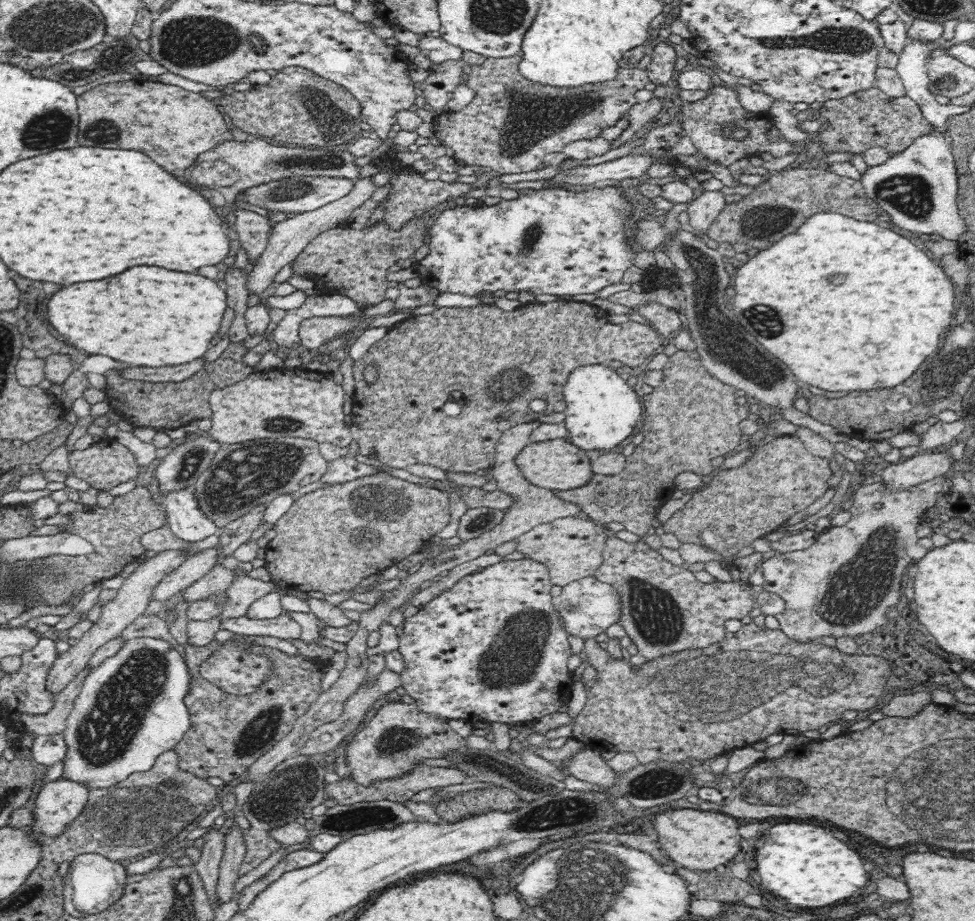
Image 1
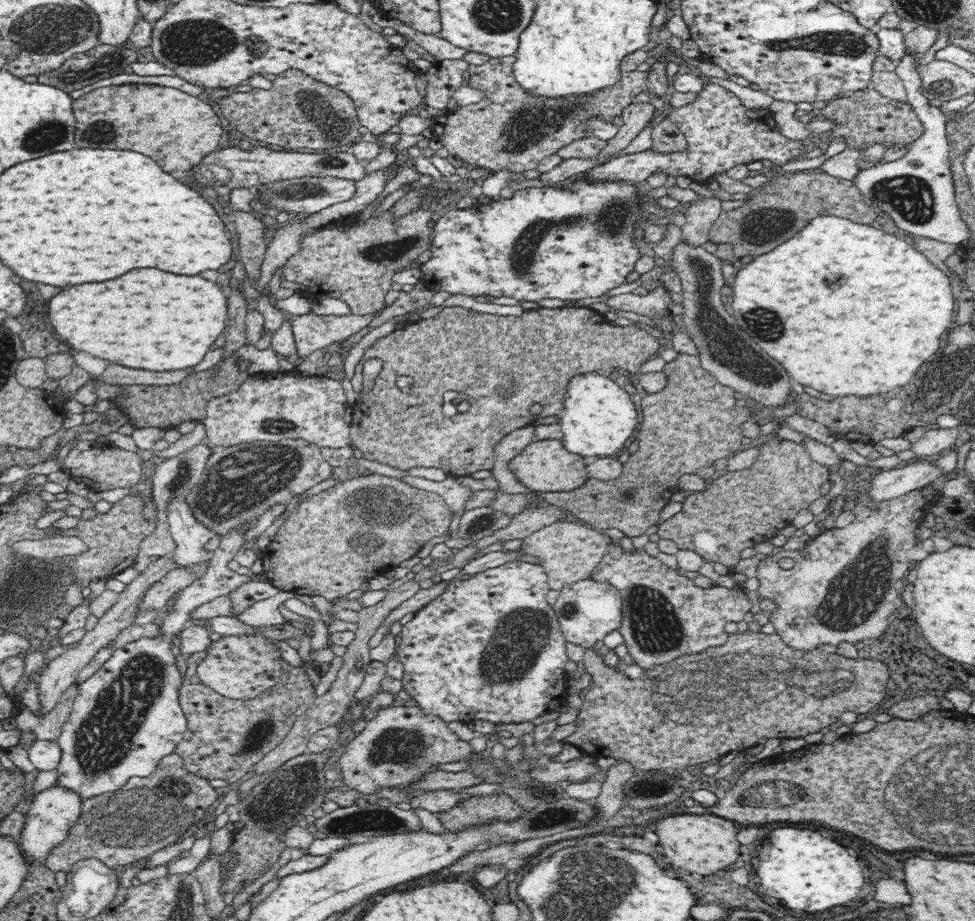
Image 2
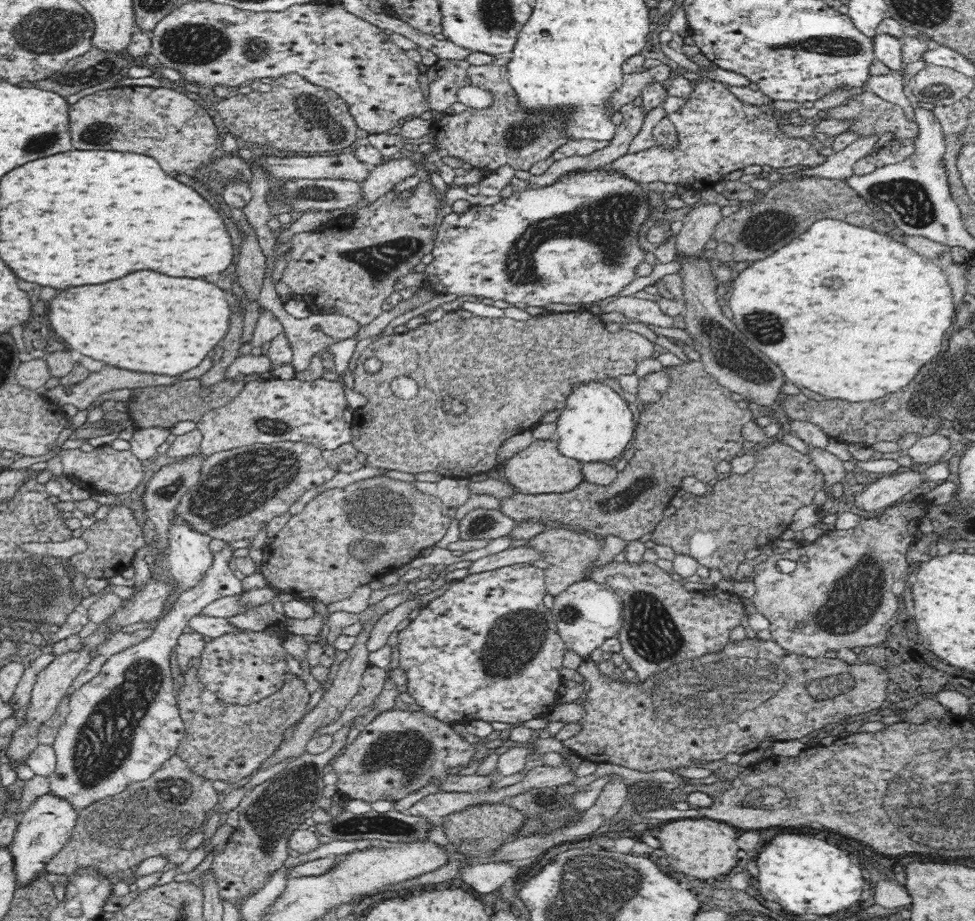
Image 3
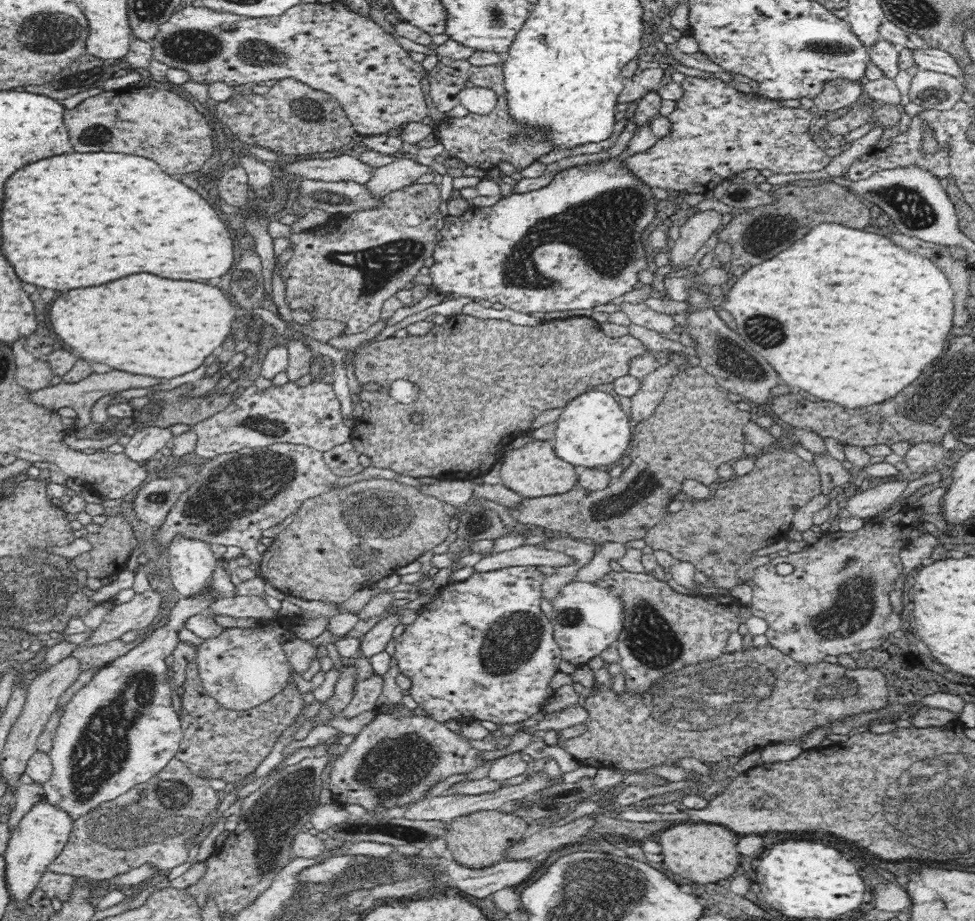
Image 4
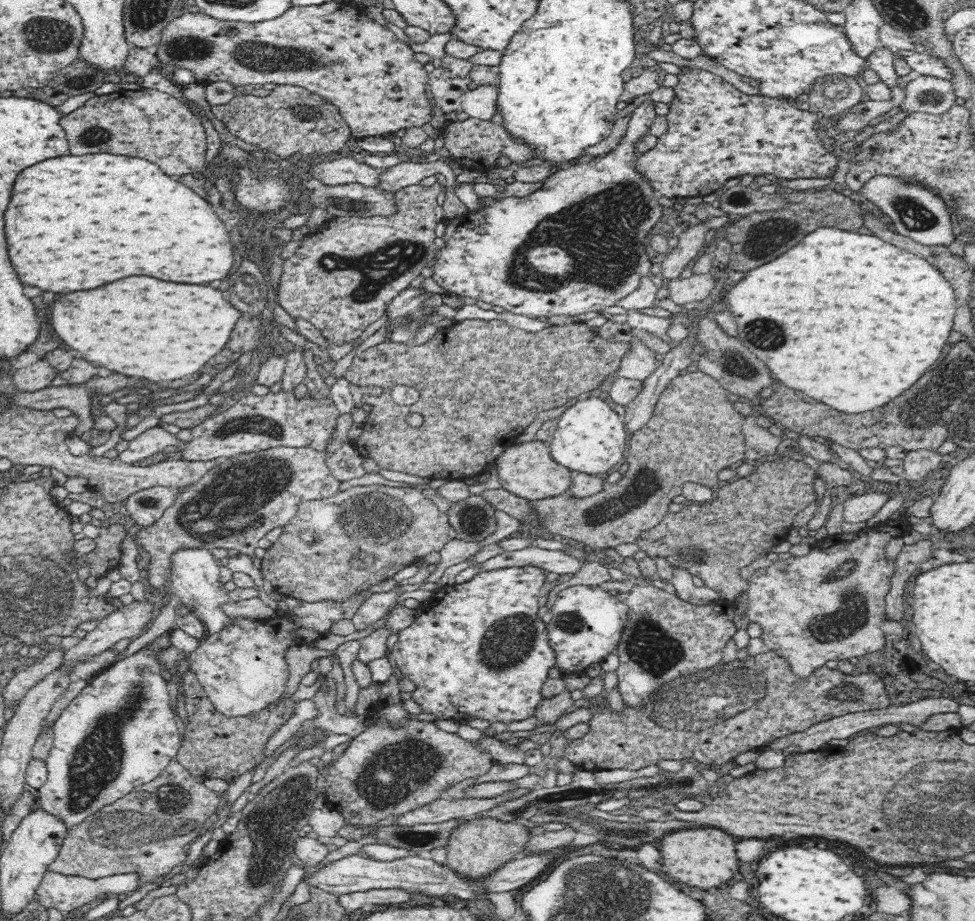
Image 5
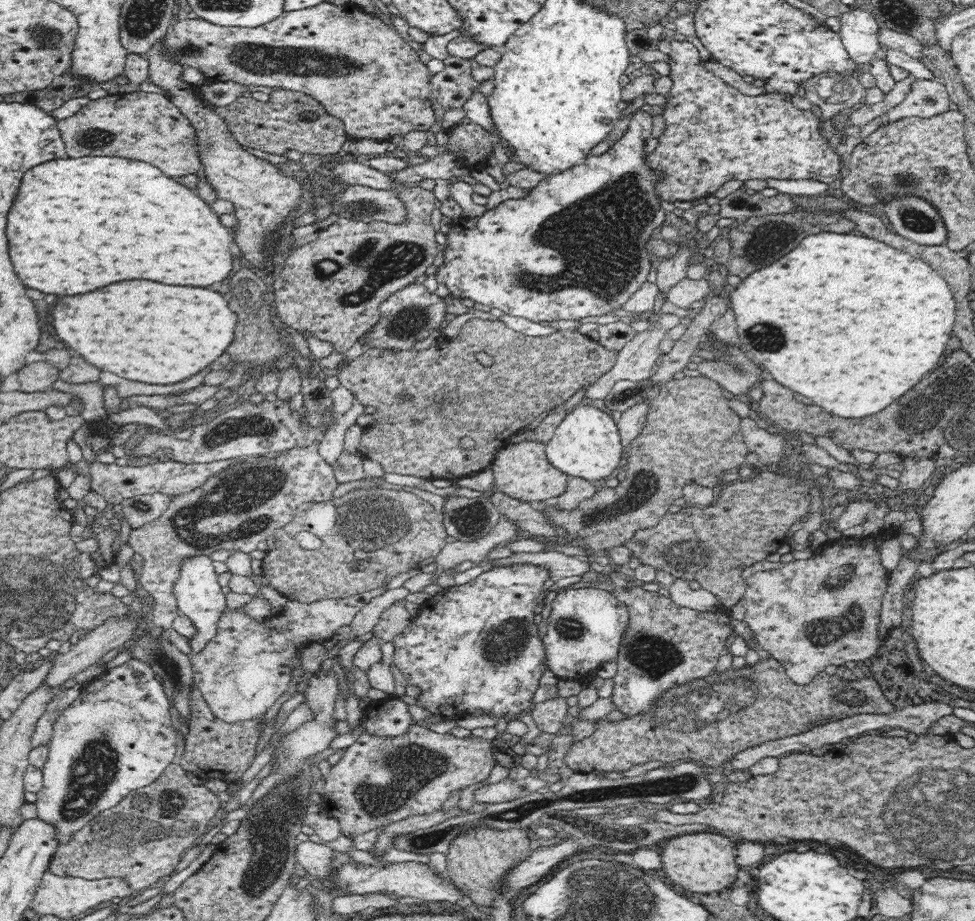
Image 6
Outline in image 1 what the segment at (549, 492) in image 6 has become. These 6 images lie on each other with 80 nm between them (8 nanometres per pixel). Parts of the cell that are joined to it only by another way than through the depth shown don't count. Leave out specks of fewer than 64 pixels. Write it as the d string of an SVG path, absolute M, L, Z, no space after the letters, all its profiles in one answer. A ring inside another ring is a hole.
M567 438L544 440L528 444L514 459L515 465L530 484L550 491L573 490L585 486L593 477L586 451L572 445Z

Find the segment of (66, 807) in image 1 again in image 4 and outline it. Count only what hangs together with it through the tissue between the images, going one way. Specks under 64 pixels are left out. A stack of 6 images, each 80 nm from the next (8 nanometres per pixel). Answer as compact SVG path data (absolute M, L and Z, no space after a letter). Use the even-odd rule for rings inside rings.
M42 800L35 804L28 814L22 817L18 827L11 832L10 841L3 855L6 877L6 888L9 891L9 901L22 903L37 890L40 879L47 871L48 866L60 856L68 843L73 830L73 820L68 813Z

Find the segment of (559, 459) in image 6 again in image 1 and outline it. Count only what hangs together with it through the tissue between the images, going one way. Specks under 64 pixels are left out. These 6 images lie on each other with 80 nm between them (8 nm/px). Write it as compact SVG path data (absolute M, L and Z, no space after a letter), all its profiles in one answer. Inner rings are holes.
M596 364L576 368L570 374L563 391L566 402L564 426L570 433L567 440L586 452L610 452L612 448L622 444L642 418L643 404L634 391L609 366Z

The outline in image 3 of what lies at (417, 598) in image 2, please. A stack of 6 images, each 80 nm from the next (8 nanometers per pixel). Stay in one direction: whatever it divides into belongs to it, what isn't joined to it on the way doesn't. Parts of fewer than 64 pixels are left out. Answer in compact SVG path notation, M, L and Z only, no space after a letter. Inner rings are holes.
M409 597L408 600L399 604L394 610L381 616L376 621L374 628L368 632L369 637L366 640L368 652L374 652L386 645L388 637L396 631L398 623L406 619L408 614L416 608L419 608L418 601L415 598Z

